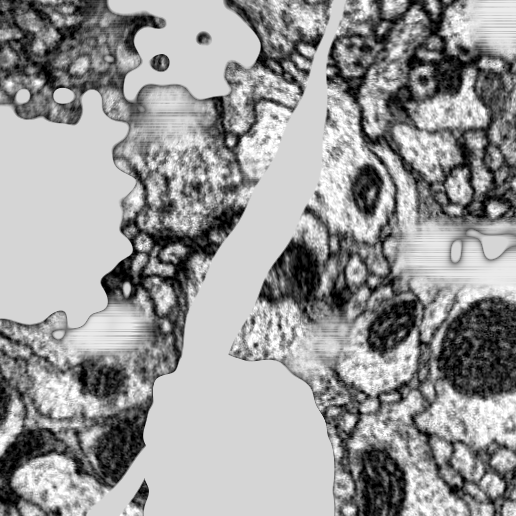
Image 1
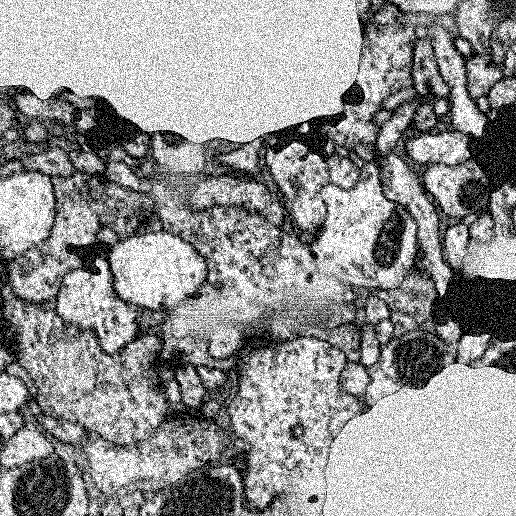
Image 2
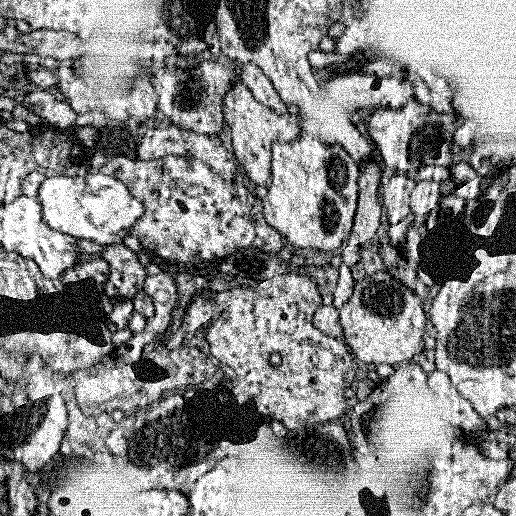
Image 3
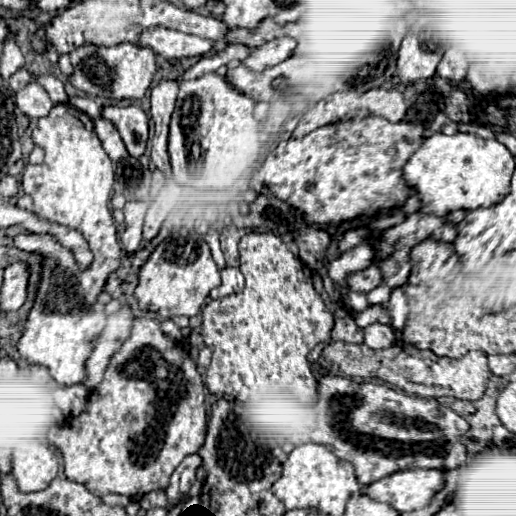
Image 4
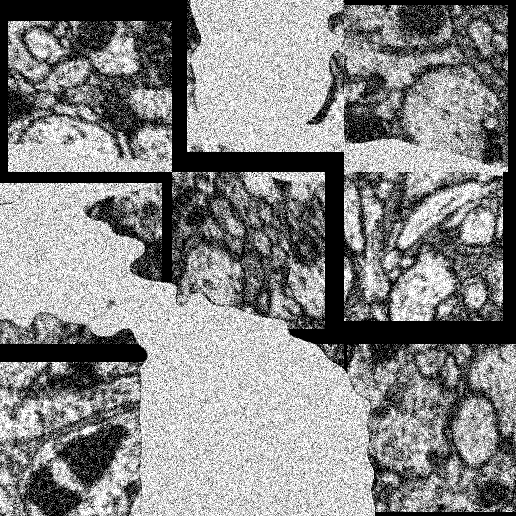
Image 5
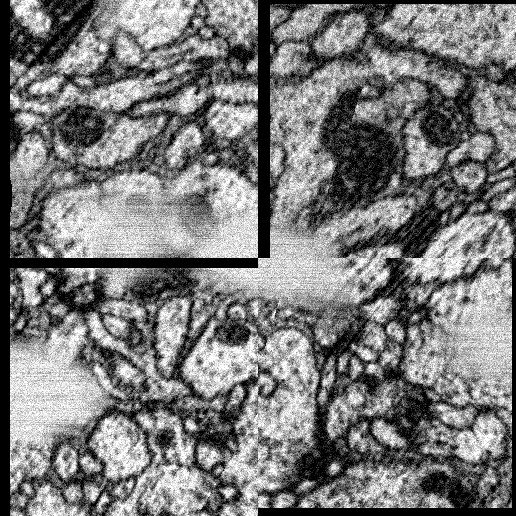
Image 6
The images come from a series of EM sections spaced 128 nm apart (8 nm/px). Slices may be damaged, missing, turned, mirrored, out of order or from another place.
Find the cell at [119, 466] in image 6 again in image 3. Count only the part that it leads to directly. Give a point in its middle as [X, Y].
[501, 283]

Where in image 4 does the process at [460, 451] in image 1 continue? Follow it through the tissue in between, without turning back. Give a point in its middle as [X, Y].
[117, 323]

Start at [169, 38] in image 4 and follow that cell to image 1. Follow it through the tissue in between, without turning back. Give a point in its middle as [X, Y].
[448, 109]

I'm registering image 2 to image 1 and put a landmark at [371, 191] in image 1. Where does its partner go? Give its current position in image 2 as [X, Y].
[392, 242]

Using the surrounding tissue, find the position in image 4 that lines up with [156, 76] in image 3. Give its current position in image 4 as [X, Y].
[397, 34]

